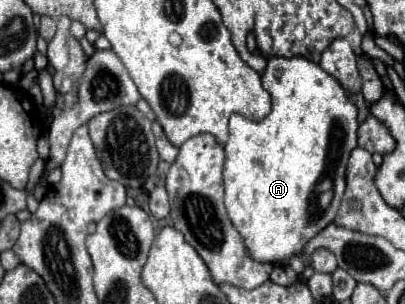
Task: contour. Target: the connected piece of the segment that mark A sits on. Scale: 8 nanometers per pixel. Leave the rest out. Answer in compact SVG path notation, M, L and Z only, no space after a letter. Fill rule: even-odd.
M271 56L267 58L267 68L265 72L261 74L261 82L263 82L263 88L267 92L271 92L271 98L273 98L273 108L271 112L263 118L263 120L249 120L241 114L233 114L229 118L229 140L225 144L225 168L223 168L223 182L225 182L225 206L227 206L227 212L229 212L229 218L231 222L235 224L237 232L243 236L245 240L245 246L249 248L251 252L251 258L253 260L259 260L259 262L277 262L277 260L283 260L283 258L289 258L289 256L299 256L303 246L319 232L323 230L329 222L333 222L335 214L337 214L337 208L339 208L339 200L345 192L345 170L347 170L347 160L349 160L349 154L353 148L357 148L357 108L349 102L349 98L345 96L345 90L341 88L341 84L331 76L327 74L319 64L303 58L303 56L293 56L293 58L279 58L279 56ZM341 130L343 132L343 138L337 140L335 132Z

